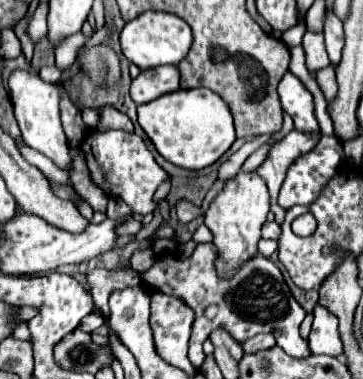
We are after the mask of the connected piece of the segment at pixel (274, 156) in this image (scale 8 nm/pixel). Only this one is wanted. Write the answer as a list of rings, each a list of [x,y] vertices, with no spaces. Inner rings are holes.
[[[292,130],[288,136],[284,136],[282,140],[274,142],[270,146],[264,162],[256,168],[256,174],[264,182],[268,182],[268,192],[270,192],[272,202],[278,200],[278,192],[280,192],[282,182],[284,182],[288,166],[300,154],[306,154],[308,150],[312,150],[312,146],[316,146],[318,140],[320,140],[320,136],[308,138],[308,134],[300,134],[298,130]]]

